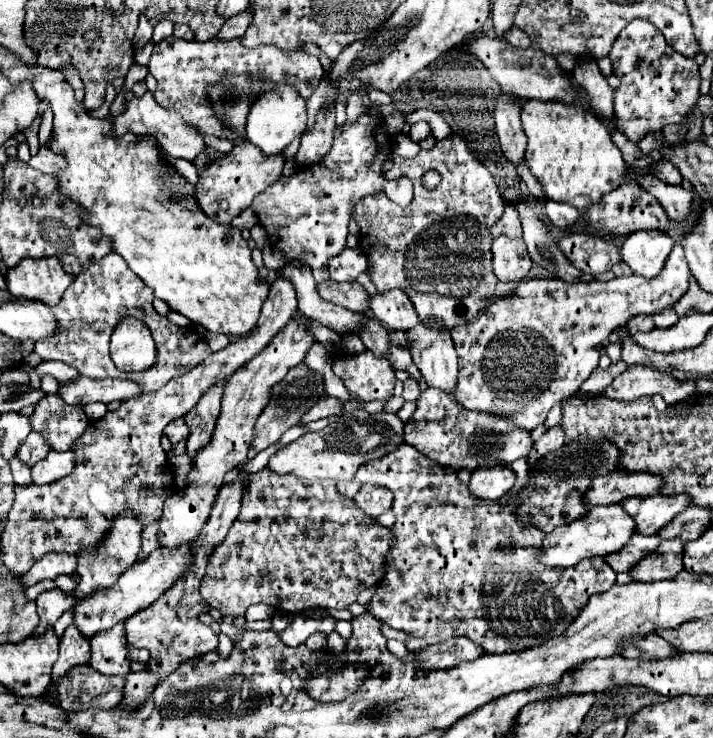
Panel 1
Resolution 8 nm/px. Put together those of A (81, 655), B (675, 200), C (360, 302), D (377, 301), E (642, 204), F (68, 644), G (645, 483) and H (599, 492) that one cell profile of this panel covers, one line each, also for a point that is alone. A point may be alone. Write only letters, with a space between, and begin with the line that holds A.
A F
B
C
D
E
G H

